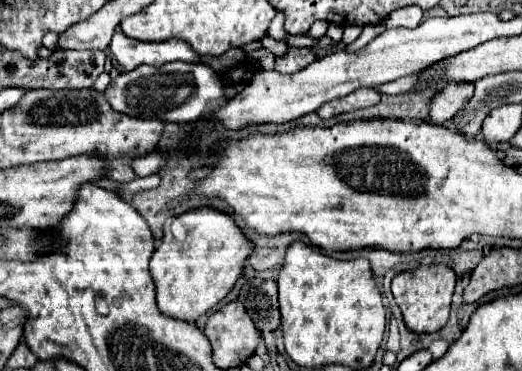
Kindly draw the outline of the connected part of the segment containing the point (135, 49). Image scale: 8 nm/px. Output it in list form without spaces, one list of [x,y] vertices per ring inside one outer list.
[[[121,29],[115,31],[109,49],[125,67],[125,71],[131,71],[139,65],[161,67],[171,61],[199,63],[199,55],[195,55],[195,51],[191,51],[191,47],[179,39],[169,39],[167,43],[143,43],[123,35]]]

